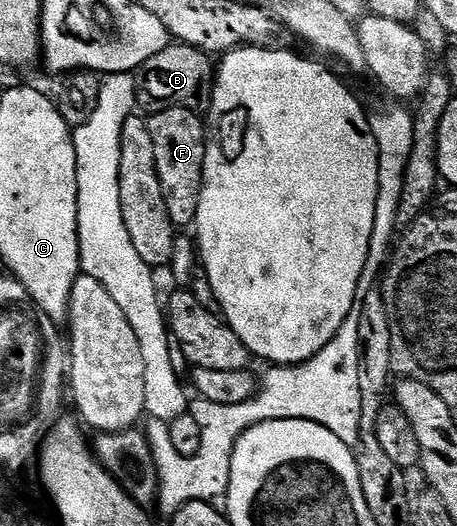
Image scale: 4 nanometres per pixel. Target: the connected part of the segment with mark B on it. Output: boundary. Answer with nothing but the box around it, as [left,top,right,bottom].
[134,42,216,113]

